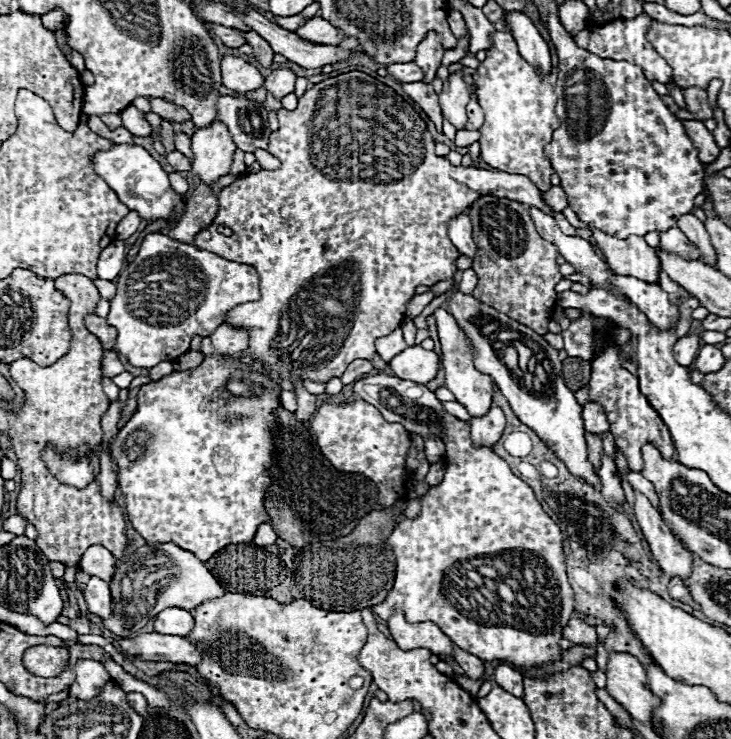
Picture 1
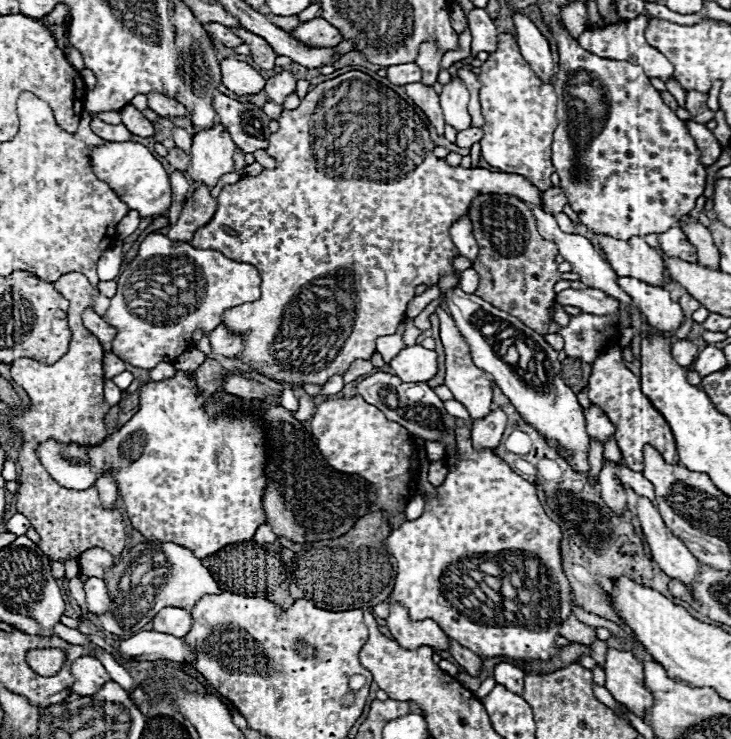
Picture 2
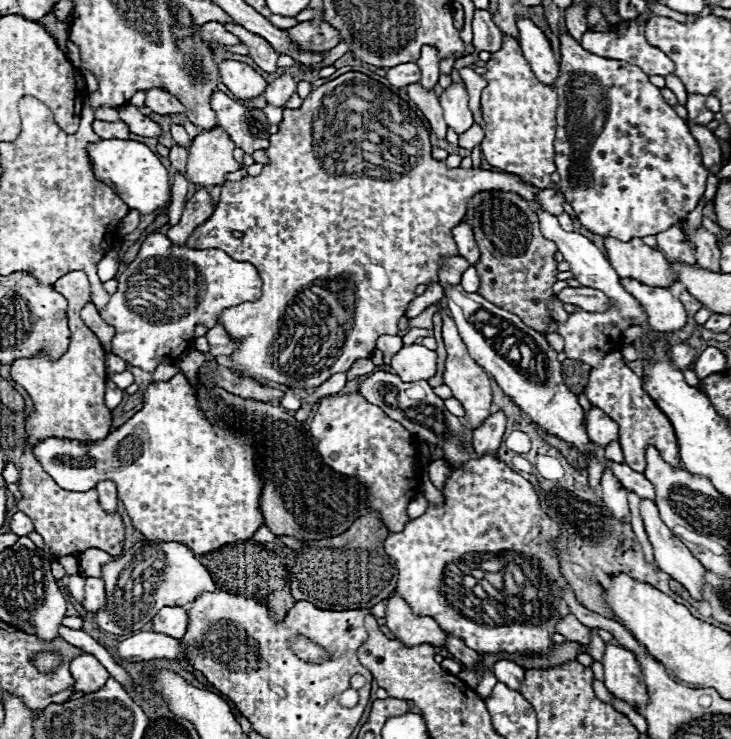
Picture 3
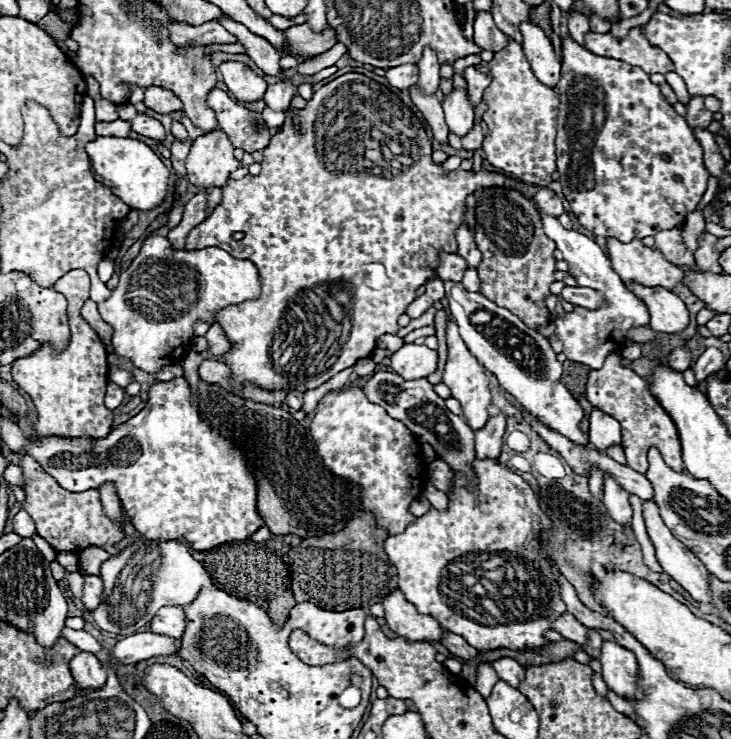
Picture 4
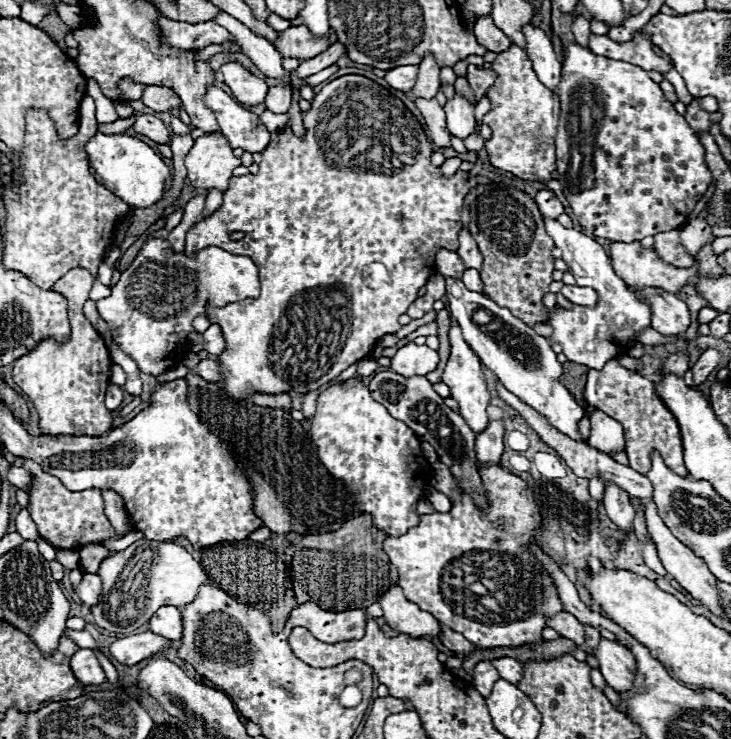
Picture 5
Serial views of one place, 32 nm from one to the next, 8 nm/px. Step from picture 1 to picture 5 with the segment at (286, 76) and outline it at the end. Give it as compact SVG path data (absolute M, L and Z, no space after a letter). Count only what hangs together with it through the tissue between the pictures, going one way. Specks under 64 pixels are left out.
M276 86L268 90L264 104L274 114L286 114L290 108L290 102L292 102L292 90L288 86Z

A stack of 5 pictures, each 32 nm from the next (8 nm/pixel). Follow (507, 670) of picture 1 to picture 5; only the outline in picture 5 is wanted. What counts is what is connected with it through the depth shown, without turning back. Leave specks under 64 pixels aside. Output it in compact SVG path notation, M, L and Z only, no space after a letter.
M498 658L492 662L496 666L496 670L500 672L500 678L512 682L512 684L518 684L522 674L524 674L524 668L522 668L522 662L514 660L514 658Z

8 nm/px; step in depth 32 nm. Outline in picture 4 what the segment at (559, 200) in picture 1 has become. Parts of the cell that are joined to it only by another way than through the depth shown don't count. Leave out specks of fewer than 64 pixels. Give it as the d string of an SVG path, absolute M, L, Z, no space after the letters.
M540 188L538 194L534 196L534 202L538 204L540 212L546 212L548 216L560 216L560 214L564 214L562 200L550 188Z

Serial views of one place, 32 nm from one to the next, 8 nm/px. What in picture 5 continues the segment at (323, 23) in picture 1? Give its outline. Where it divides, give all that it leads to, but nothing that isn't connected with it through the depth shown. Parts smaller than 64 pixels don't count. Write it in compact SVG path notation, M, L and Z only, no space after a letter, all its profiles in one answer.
M290 26L282 30L282 36L278 38L276 48L284 58L310 60L332 44L334 44L334 34L330 34L324 40L316 40L306 26Z

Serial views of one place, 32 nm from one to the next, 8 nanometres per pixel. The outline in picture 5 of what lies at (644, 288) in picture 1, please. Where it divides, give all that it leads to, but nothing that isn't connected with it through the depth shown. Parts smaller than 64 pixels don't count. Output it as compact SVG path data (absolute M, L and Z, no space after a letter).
M646 288L644 294L648 296L648 304L652 308L652 328L664 336L678 336L684 334L690 326L690 312L688 306L670 292L660 288Z

